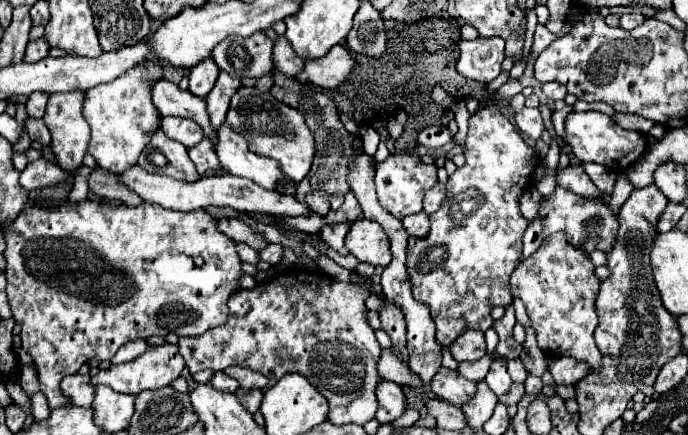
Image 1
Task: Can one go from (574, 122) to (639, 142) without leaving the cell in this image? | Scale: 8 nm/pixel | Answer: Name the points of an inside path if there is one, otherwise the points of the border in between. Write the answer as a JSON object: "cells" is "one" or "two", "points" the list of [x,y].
{"cells":"one","points":[[596,141]]}

